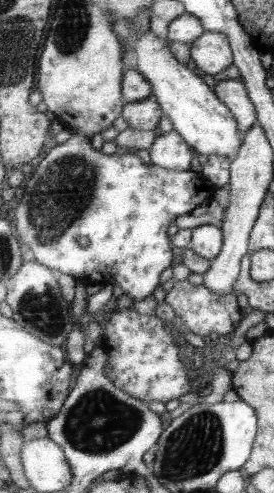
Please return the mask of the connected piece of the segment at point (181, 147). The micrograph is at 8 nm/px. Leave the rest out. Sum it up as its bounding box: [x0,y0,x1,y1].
[151,131,195,171]

